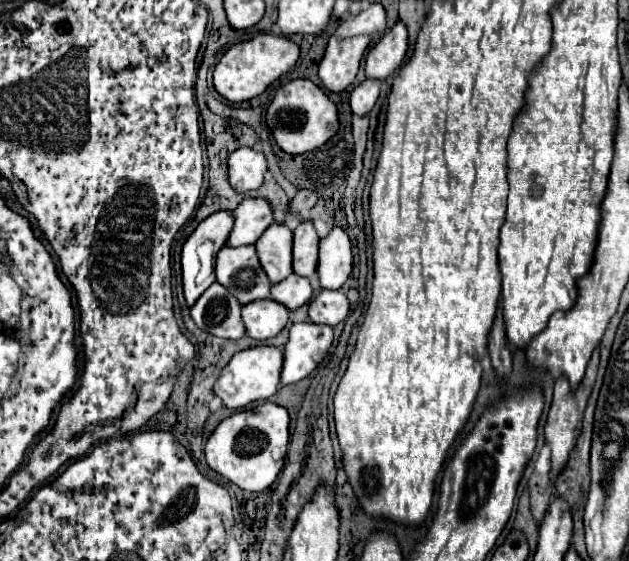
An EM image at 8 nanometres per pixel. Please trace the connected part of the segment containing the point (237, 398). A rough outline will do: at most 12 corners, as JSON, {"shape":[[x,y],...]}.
{"shape":[[277,347],[239,351],[213,393],[231,411],[279,389]]}

